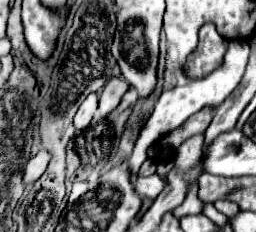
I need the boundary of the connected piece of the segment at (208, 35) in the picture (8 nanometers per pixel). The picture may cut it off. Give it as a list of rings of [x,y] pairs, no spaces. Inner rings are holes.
[[[212,23],[202,25],[198,35],[200,43],[184,63],[186,77],[204,77],[204,73],[212,73],[212,69],[224,61],[224,49],[228,49],[228,41],[220,37]]]

